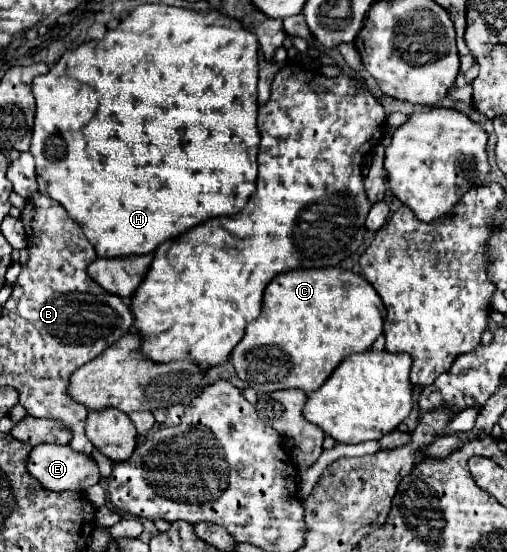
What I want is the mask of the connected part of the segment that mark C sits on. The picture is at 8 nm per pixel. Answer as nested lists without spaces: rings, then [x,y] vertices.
[[[302,268],[278,274],[264,292],[260,316],[246,326],[242,342],[232,350],[232,364],[240,380],[258,394],[300,388],[306,394],[316,392],[334,368],[354,352],[366,352],[382,334],[386,322],[386,306],[374,286],[360,274],[344,268]]]

